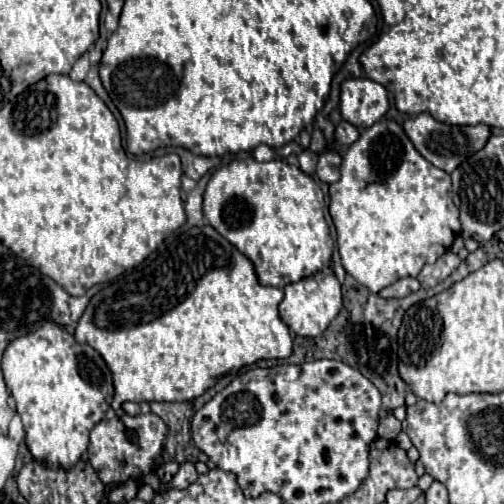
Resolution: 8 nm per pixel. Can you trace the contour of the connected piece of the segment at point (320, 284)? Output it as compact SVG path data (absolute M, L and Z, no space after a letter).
M323 269L297 283L289 283L283 291L285 291L285 297L279 305L279 315L289 325L291 331L295 331L297 335L303 335L303 337L321 335L343 307L341 283L337 281L337 277L331 269Z

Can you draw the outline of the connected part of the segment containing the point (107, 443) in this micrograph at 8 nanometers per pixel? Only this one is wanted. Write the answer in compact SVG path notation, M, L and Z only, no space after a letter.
M107 415L101 419L93 431L89 441L89 463L93 465L95 473L99 473L99 479L103 483L123 483L129 477L139 477L153 469L153 459L161 453L163 441L165 441L165 423L153 415Z

